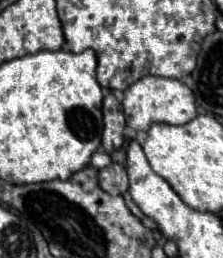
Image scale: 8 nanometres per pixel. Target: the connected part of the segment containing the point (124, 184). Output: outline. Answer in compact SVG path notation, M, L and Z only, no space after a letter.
M112 162L100 170L100 186L108 194L124 194L128 190L128 172L126 166Z

